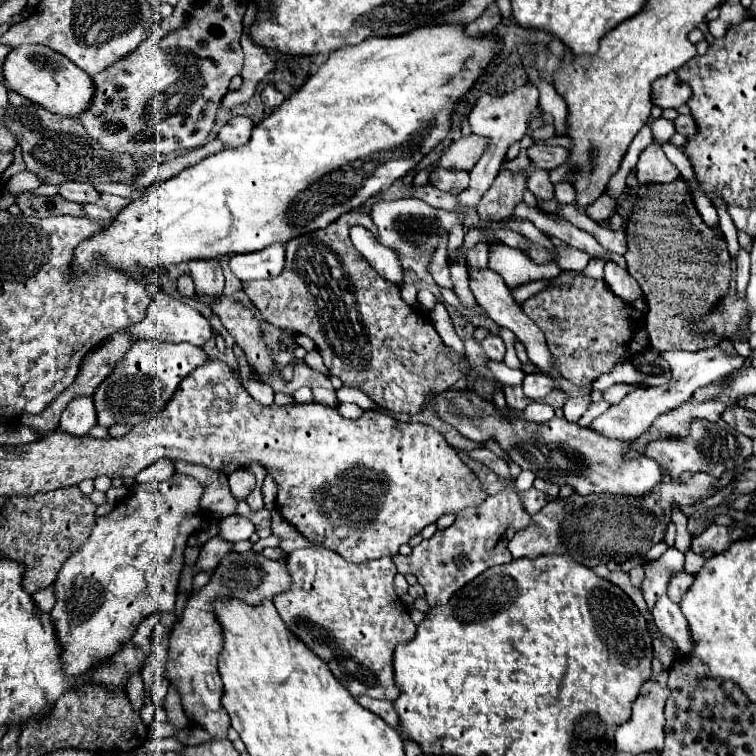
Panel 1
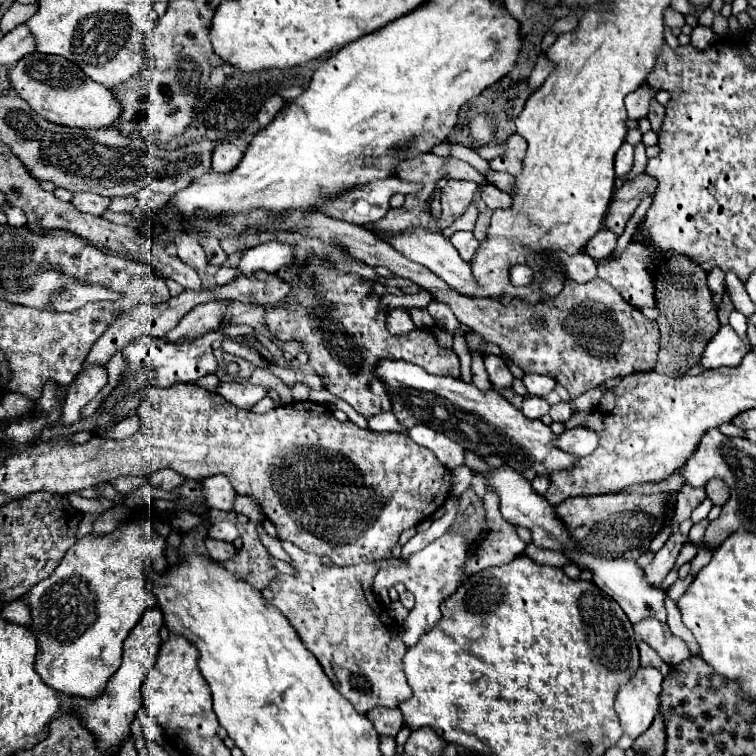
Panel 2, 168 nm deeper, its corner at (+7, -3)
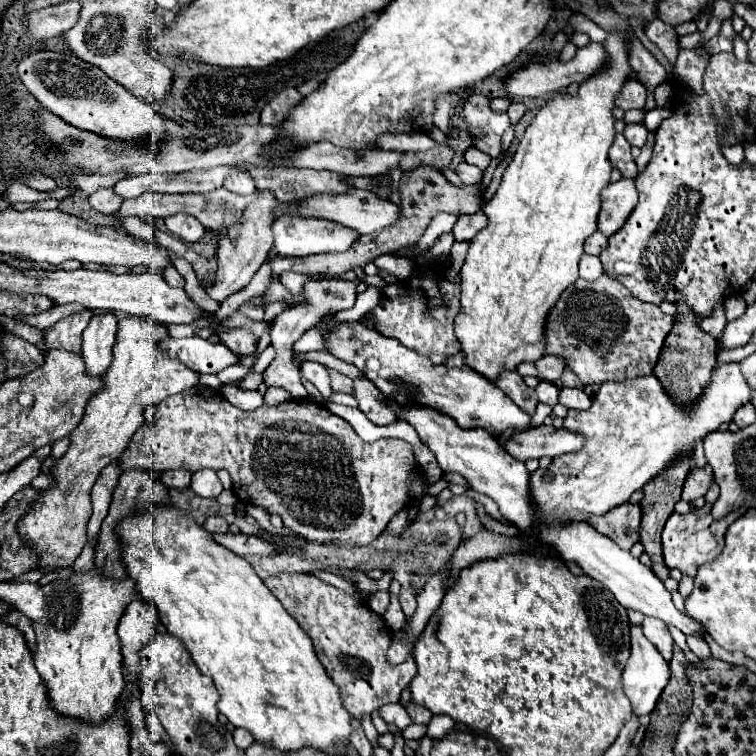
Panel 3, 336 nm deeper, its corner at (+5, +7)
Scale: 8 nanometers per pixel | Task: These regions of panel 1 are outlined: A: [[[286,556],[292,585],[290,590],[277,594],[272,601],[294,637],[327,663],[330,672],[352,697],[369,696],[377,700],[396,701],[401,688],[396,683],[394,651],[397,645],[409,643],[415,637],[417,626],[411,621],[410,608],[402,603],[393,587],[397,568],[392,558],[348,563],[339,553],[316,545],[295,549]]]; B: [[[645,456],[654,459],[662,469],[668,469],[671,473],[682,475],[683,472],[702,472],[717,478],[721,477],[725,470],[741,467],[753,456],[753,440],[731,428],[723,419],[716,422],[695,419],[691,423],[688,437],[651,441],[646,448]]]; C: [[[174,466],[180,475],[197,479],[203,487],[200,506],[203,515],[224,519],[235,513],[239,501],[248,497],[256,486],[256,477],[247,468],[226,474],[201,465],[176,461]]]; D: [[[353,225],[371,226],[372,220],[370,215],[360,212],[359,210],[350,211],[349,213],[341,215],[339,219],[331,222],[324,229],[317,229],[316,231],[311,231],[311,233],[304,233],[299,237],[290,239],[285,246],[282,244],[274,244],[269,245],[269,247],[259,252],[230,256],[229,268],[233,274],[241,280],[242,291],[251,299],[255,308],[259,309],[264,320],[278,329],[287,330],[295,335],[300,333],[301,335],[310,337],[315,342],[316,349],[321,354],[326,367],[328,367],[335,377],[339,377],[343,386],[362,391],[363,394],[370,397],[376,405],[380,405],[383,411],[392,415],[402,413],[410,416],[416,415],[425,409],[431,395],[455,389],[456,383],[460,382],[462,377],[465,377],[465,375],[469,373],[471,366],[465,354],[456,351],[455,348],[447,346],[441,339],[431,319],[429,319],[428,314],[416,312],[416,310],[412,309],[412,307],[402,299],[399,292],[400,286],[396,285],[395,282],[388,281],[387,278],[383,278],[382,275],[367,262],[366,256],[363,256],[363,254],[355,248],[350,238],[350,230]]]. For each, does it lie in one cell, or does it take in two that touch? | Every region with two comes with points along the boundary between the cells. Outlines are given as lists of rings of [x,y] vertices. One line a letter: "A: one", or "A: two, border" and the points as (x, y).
A: one
B: one
C: two, border (228, 474), (227, 485), (229, 493), (237, 502)
D: two, border (285, 246), (285, 257), (281, 272), (270, 278), (241, 281)

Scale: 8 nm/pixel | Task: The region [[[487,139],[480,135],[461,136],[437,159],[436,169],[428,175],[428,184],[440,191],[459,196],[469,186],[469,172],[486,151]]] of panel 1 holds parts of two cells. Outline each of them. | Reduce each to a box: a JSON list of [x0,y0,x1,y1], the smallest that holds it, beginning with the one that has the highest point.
[[435,135,487,172],[428,168,470,196]]

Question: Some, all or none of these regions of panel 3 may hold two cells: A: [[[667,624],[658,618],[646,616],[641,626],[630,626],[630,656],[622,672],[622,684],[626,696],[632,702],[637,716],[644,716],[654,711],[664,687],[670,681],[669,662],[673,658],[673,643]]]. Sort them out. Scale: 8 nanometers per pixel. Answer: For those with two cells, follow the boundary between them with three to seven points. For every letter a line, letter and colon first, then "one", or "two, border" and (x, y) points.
A: two, border (641, 624), (645, 637), (668, 662)

